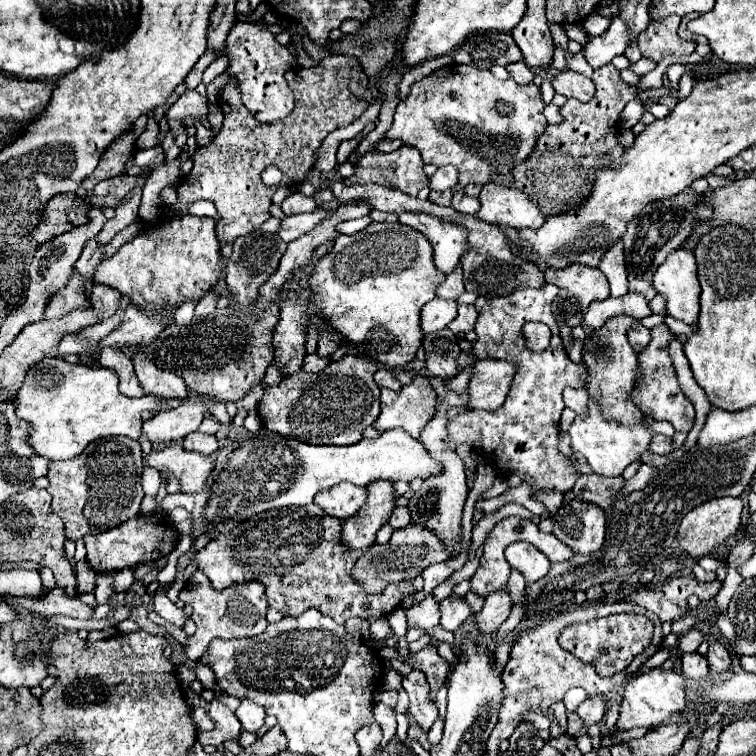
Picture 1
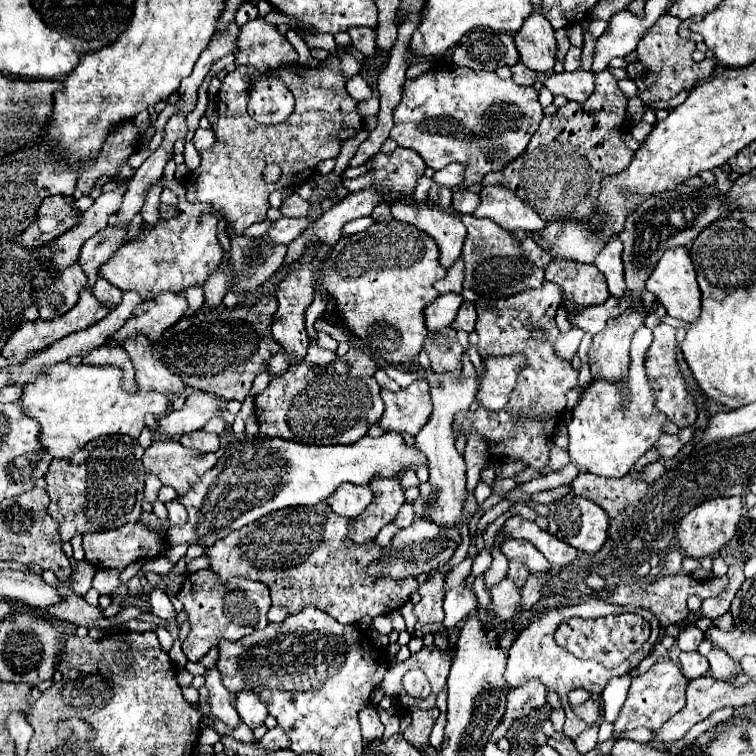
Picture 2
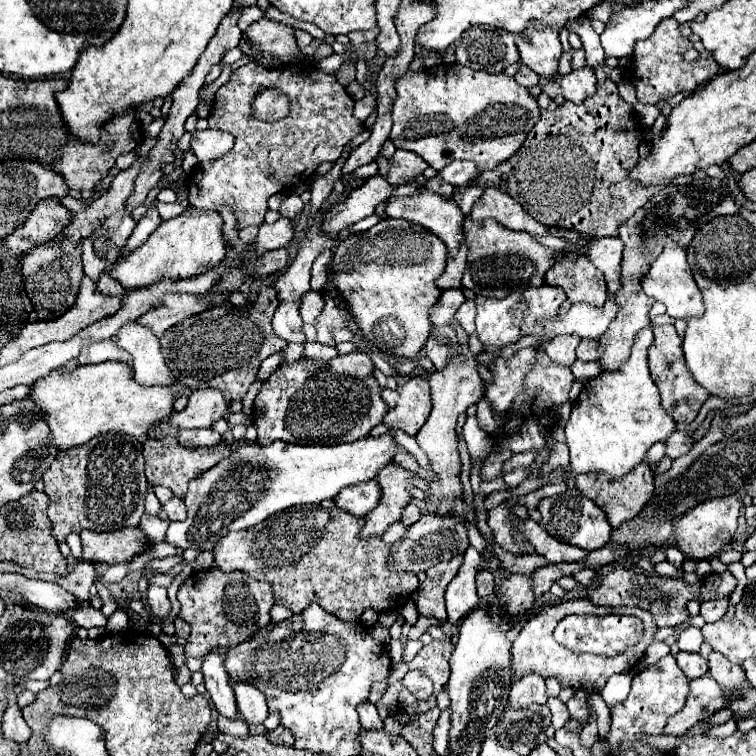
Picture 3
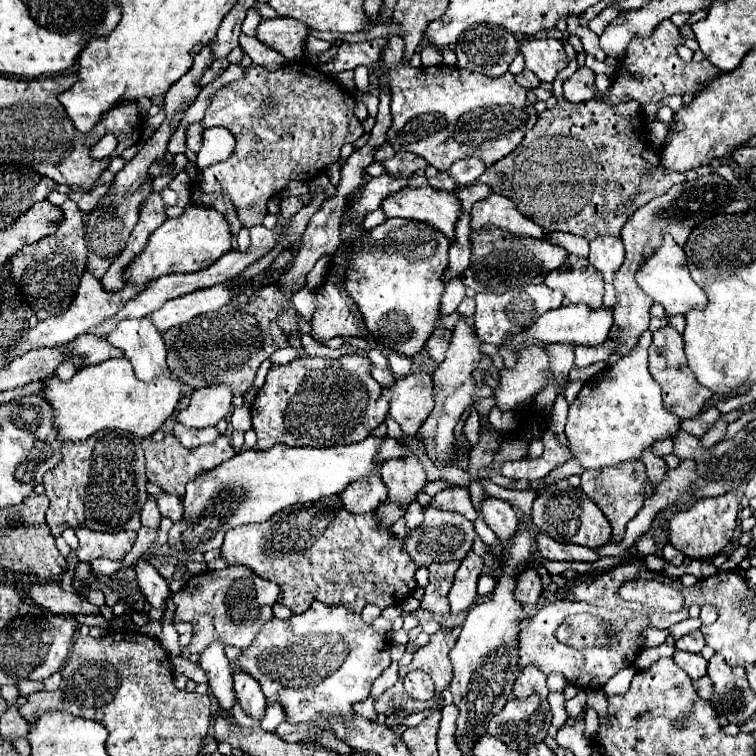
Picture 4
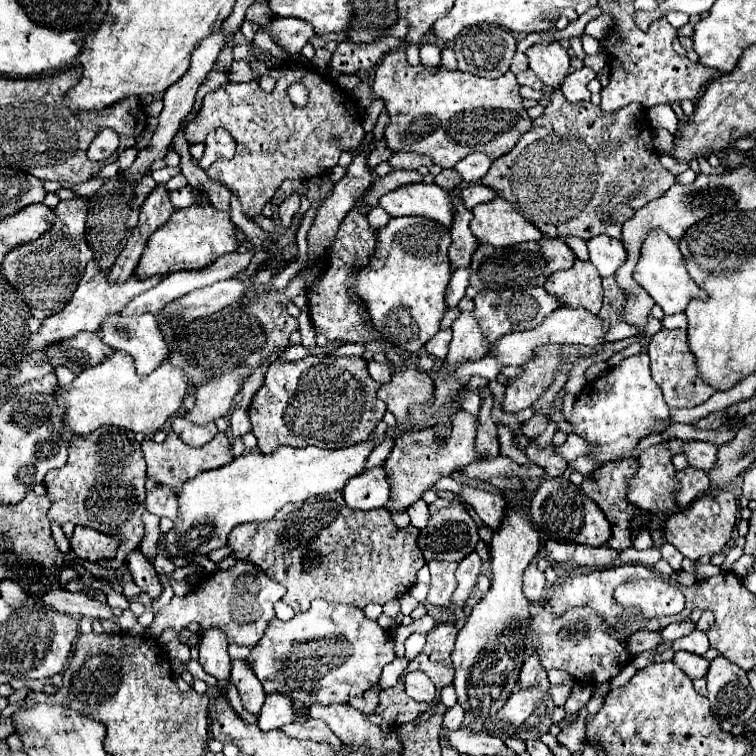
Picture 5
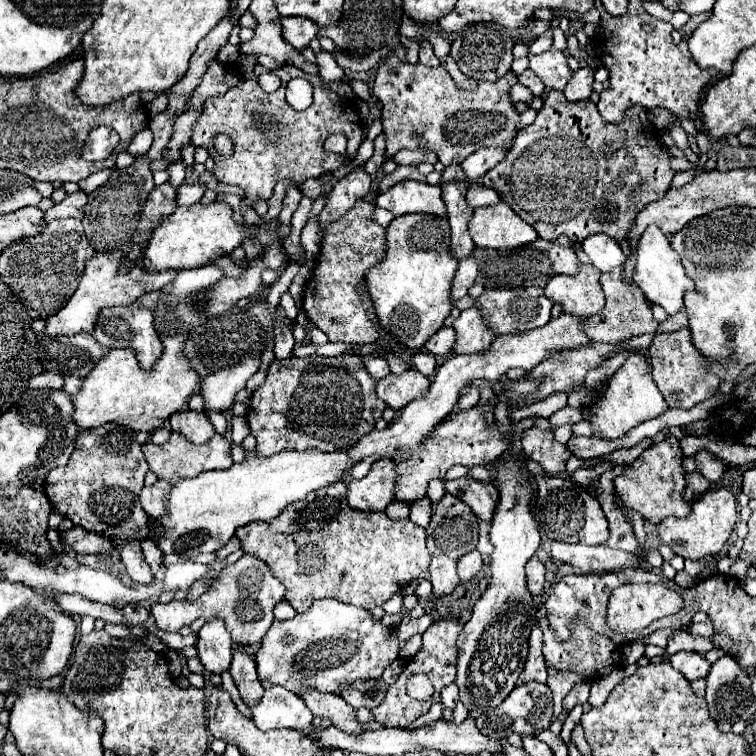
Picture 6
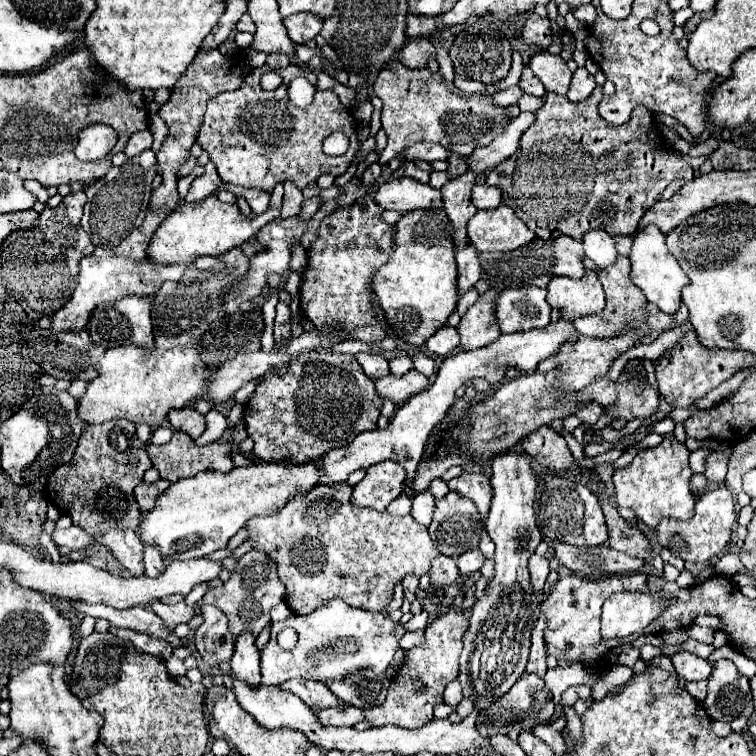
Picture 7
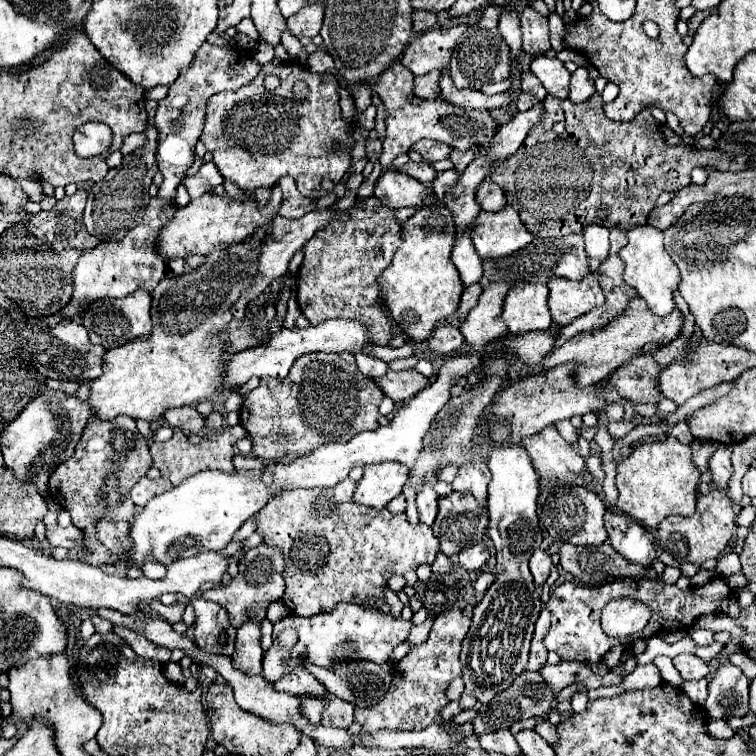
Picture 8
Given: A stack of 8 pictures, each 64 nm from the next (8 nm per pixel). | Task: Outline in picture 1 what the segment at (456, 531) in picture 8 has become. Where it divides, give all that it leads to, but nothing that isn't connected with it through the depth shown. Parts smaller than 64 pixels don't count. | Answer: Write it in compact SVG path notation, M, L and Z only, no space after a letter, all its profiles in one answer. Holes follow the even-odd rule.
M406 526L402 530L394 530L388 544L370 546L354 564L352 576L356 582L362 584L362 590L366 594L382 594L388 584L400 582L400 580L412 580L418 574L422 574L422 570L428 568L430 564L444 562L446 558L448 558L448 552L444 550L444 546L436 536L432 536L428 530Z

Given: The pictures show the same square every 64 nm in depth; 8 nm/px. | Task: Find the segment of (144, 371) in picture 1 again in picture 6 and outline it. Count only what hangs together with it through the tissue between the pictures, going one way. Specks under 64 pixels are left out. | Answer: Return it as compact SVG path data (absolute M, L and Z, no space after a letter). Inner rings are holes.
M124 306L124 308L106 308L100 312L100 318L96 322L94 328L94 336L100 344L108 346L108 348L128 348L128 350L136 350L138 352L138 362L142 370L152 370L152 366L156 364L156 360L162 356L162 342L160 336L154 330L152 324L152 312L144 310L144 308L132 308L132 306Z

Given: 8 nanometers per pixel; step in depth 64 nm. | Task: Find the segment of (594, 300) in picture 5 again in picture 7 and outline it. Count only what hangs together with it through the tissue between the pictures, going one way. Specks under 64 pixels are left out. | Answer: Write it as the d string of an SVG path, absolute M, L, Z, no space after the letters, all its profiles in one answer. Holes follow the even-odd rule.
M586 270L578 280L556 276L550 280L546 290L548 304L560 310L560 316L566 320L596 314L604 308L604 290L596 270Z

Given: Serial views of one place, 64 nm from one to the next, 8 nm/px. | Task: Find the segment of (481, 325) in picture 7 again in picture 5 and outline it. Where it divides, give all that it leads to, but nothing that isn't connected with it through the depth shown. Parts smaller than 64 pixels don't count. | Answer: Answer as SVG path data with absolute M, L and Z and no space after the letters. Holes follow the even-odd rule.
M462 312L458 320L454 320L452 324L452 342L450 342L450 350L448 356L444 358L444 364L440 370L444 372L452 372L458 364L462 364L464 360L480 360L486 350L488 350L488 340L484 340L474 316L470 312Z

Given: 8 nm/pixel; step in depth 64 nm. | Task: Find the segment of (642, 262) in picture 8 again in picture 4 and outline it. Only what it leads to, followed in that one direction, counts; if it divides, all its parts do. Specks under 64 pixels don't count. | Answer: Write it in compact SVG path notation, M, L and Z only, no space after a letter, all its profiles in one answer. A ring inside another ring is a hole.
M664 236L660 250L642 264L642 268L636 272L636 282L644 294L666 308L666 316L686 316L688 310L702 310L708 300L704 290L692 280L686 266L686 254L682 246L672 240L672 236Z

